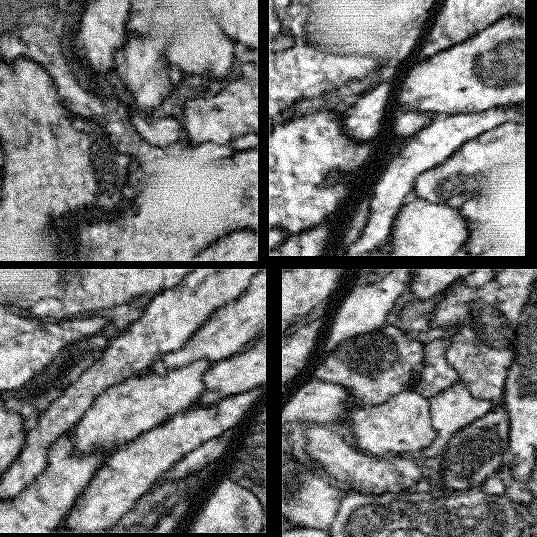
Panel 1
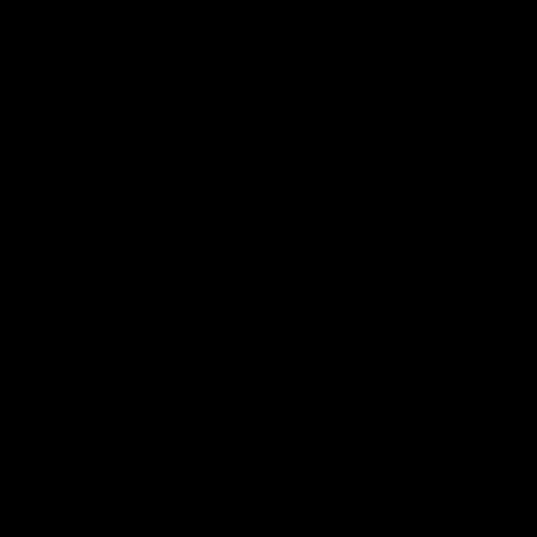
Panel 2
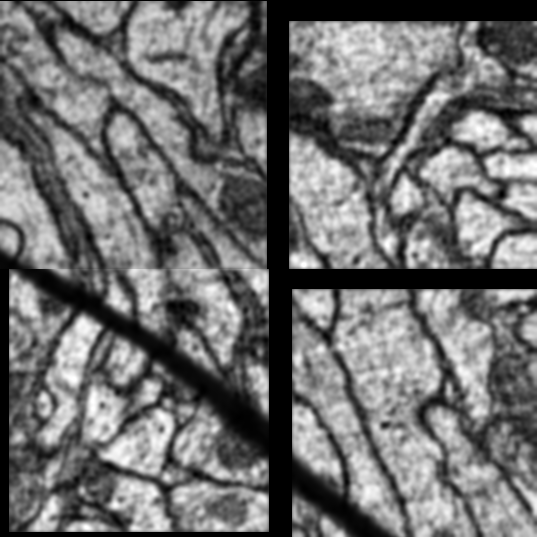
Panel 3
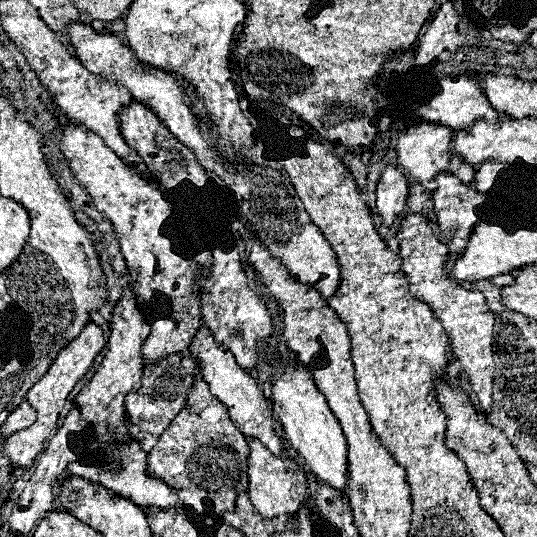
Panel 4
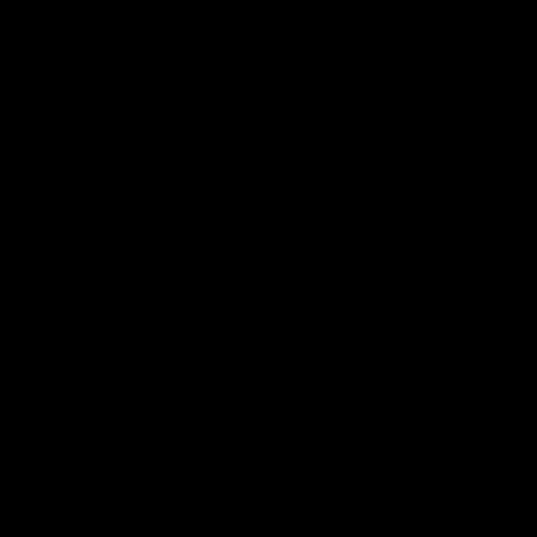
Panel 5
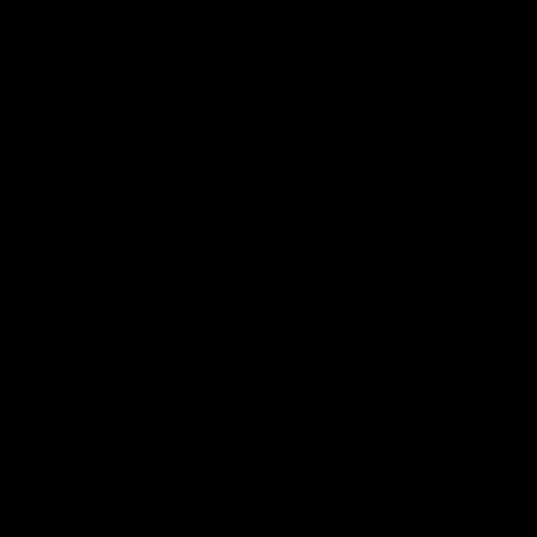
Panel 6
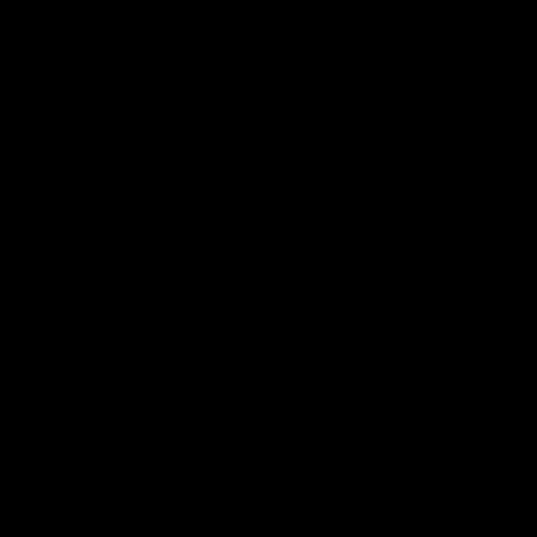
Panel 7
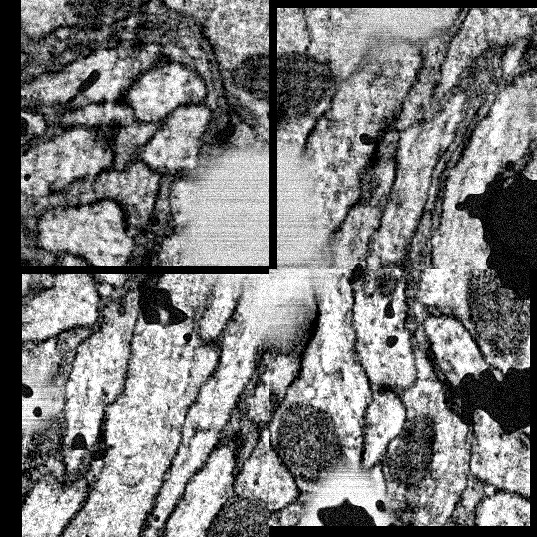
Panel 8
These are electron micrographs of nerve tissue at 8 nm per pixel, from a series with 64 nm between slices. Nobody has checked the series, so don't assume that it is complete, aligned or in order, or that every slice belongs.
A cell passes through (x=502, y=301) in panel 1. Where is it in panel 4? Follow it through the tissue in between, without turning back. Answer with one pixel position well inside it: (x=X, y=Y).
(x=203, y=459)

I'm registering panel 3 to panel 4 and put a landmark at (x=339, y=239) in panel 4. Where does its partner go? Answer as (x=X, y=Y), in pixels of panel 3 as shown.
(x=342, y=259)

